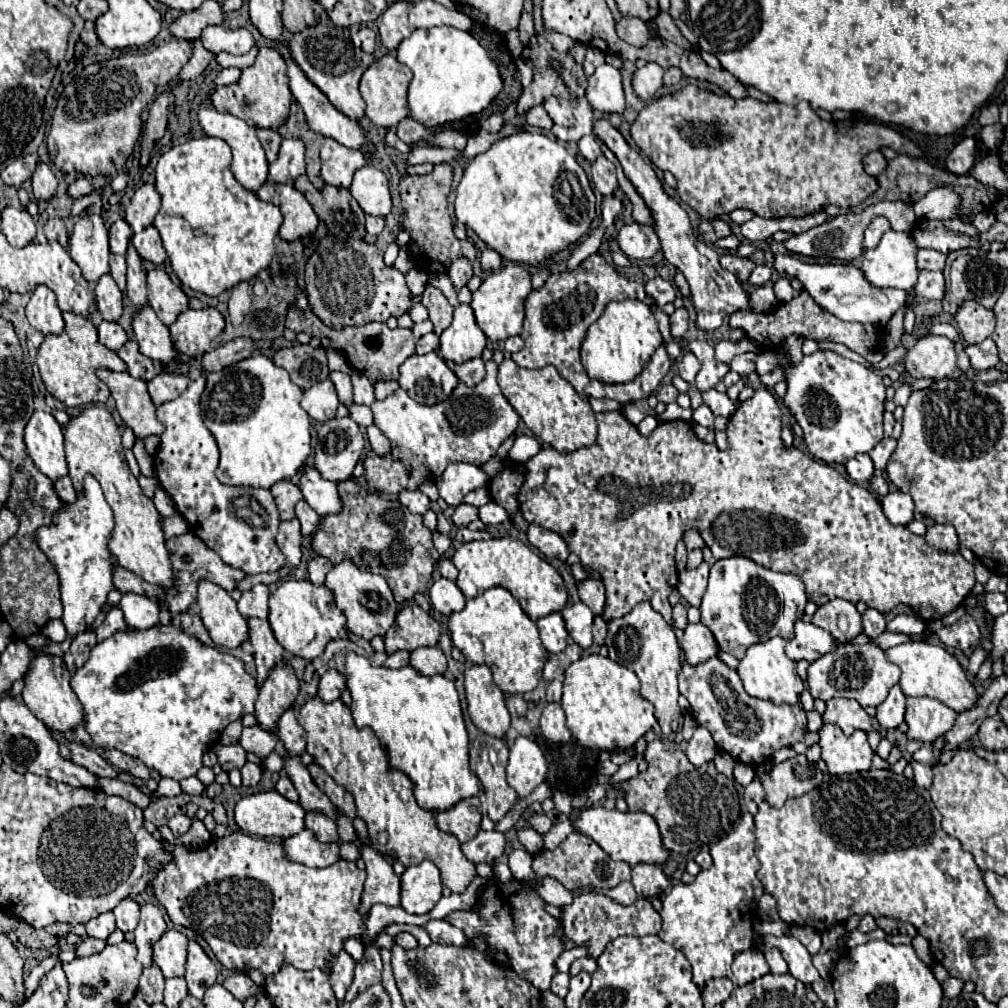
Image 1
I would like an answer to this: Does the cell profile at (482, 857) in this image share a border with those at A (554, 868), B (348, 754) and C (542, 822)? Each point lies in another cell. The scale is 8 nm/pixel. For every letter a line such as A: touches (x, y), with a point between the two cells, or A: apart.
A: apart
B: touches (465, 856)
C: apart

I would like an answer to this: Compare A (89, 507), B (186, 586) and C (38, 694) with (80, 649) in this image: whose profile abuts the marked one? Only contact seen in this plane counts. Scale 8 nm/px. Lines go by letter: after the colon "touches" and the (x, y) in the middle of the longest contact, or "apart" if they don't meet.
A: touches (77, 635)
B: apart
C: touches (65, 666)

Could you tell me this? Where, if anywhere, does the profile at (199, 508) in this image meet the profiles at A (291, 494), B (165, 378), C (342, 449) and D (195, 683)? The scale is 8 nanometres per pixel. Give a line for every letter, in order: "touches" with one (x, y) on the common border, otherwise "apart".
A: touches (275, 504)
B: touches (179, 394)
C: apart
D: apart

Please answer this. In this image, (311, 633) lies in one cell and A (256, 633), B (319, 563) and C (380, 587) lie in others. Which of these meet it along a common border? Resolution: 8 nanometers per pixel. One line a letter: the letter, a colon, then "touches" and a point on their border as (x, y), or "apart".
A: touches (275, 636)
B: touches (314, 583)
C: touches (337, 605)

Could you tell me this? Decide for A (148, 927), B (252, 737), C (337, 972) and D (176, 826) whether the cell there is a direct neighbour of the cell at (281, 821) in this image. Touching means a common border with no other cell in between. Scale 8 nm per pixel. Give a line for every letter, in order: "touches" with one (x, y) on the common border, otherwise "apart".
A: apart
B: apart
C: apart
D: apart

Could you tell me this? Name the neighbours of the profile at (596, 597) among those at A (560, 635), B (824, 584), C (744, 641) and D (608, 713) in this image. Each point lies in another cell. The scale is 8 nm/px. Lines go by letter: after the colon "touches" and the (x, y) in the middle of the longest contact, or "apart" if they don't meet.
A: apart
B: touches (604, 594)
C: apart
D: apart

